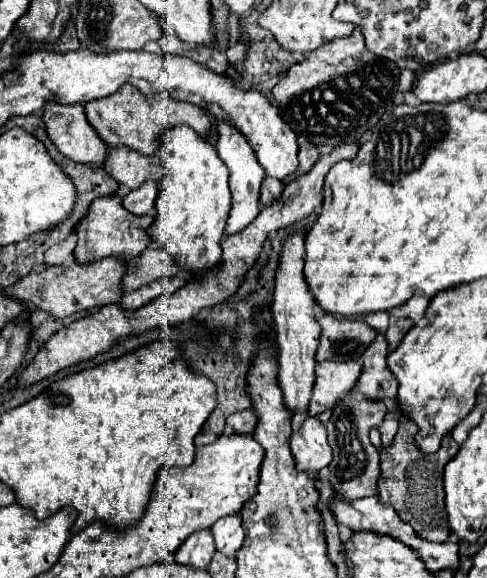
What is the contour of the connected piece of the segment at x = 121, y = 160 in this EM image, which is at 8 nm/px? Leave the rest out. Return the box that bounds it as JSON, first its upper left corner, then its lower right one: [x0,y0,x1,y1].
[106,147,162,189]

